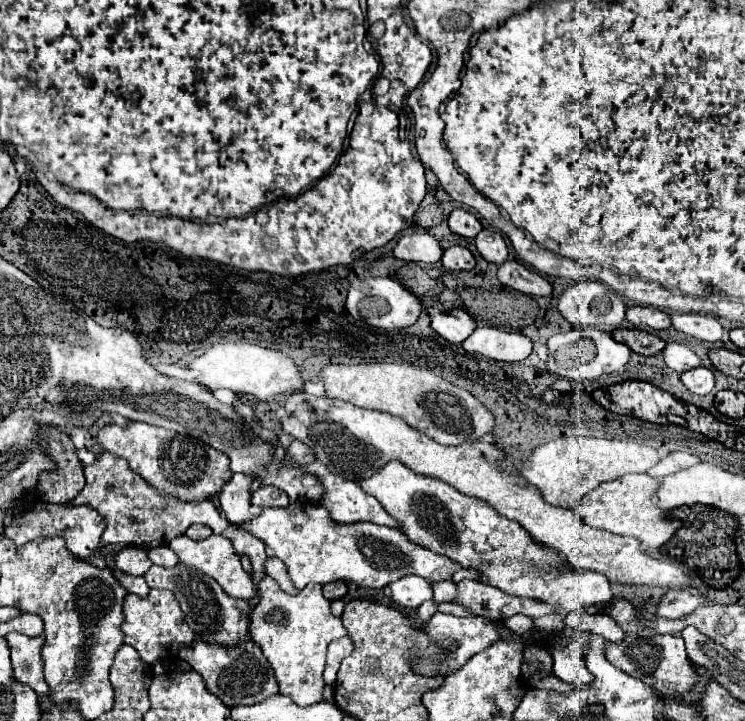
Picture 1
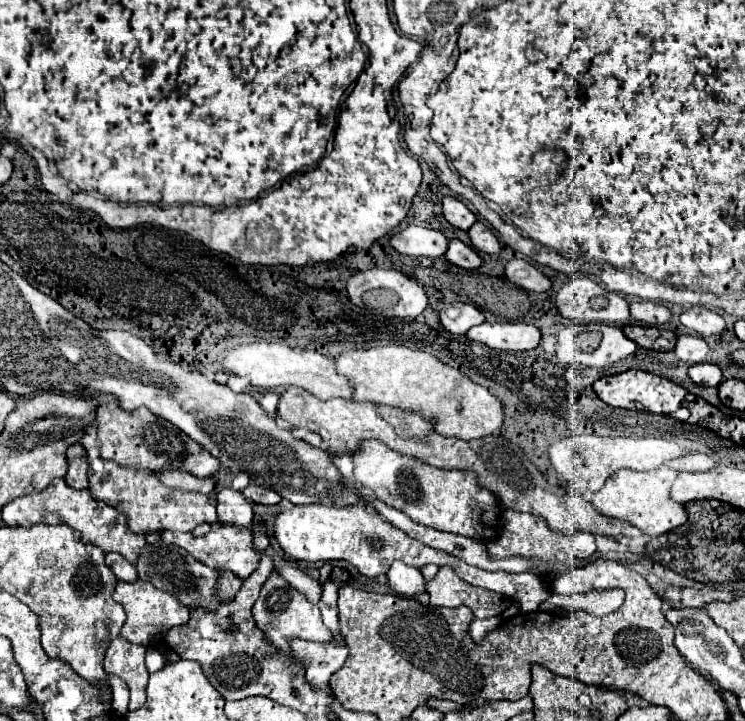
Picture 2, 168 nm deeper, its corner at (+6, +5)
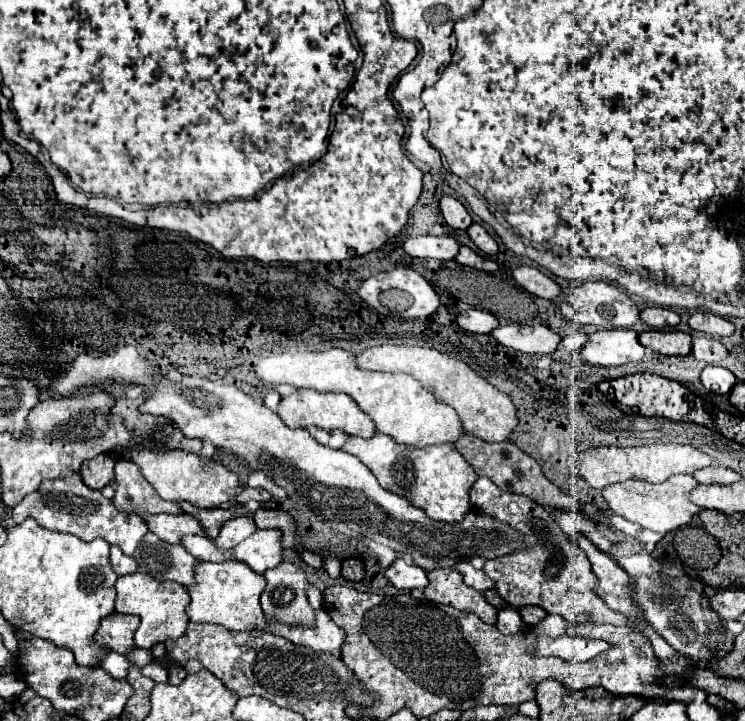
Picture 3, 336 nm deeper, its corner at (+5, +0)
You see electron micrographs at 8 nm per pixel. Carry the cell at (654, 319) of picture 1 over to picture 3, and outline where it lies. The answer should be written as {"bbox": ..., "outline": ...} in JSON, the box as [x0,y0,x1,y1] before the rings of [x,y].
{"bbox":[641,307,679,331],"outline":[[[651,307],[641,311],[641,323],[649,325],[651,329],[663,331],[663,329],[673,329],[679,325],[679,315],[673,309],[665,309],[665,307]]]}

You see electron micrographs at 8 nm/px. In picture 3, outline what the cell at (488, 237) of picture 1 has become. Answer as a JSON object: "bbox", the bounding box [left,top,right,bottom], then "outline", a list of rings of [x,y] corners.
{"bbox":[467,223,499,257],"outline":[[[473,223],[473,225],[467,229],[467,233],[469,233],[469,237],[473,239],[473,243],[477,245],[477,249],[481,249],[485,255],[489,255],[489,257],[497,255],[499,247],[497,247],[495,239],[493,239],[479,223]]]}

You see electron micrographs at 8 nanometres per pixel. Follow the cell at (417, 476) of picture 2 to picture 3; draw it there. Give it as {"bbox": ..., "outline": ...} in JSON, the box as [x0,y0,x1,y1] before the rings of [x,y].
{"bbox":[343,433,477,523],"outline":[[[375,433],[375,437],[371,439],[349,437],[343,445],[343,451],[359,457],[359,461],[363,461],[371,469],[383,489],[409,499],[411,505],[423,509],[425,515],[433,521],[459,523],[473,509],[469,489],[477,481],[477,473],[451,443],[417,449],[397,445],[391,437]]]}

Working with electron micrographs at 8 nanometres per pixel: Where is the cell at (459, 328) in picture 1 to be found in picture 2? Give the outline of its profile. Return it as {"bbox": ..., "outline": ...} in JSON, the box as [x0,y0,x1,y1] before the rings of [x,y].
{"bbox":[440,302,484,334],"outline":[[[452,302],[440,310],[440,322],[452,334],[466,334],[472,326],[484,322],[484,314],[474,304]]]}

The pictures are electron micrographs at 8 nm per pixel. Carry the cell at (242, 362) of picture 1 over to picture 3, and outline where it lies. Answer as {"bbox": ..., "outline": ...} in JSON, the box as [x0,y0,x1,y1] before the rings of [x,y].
{"bbox":[255,349,463,447],"outline":[[[345,349],[327,351],[297,351],[297,353],[271,353],[255,365],[255,375],[267,385],[287,383],[297,389],[315,389],[319,393],[345,393],[349,395],[377,425],[379,433],[393,437],[401,445],[431,447],[443,443],[455,443],[463,433],[455,411],[439,403],[427,393],[419,381],[405,373],[373,373],[361,371],[355,365],[355,355]]]}

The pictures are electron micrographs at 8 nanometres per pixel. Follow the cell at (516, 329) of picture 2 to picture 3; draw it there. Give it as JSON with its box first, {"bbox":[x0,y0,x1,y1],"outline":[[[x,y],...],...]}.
{"bbox":[491,325,559,353],"outline":[[[499,325],[491,331],[491,337],[495,337],[503,347],[515,349],[521,353],[553,353],[559,345],[559,335],[555,335],[545,325]]]}

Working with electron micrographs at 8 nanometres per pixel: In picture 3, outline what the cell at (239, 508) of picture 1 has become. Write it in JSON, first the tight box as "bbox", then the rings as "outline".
{"bbox":[215,515,257,549],"outline":[[[239,515],[239,517],[233,517],[221,525],[219,537],[215,541],[219,547],[231,549],[237,543],[241,543],[243,539],[247,539],[251,533],[255,533],[255,529],[257,527],[255,527],[251,515]]]}

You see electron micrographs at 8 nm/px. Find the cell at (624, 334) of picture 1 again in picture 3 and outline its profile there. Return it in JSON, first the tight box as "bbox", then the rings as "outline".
{"bbox":[639,331,691,355],"outline":[[[645,331],[639,333],[639,343],[663,355],[687,355],[691,351],[691,335],[683,331]]]}

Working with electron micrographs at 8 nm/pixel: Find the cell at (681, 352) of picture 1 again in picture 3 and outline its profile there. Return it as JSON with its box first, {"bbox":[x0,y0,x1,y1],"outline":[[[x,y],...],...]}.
{"bbox":[691,335,729,365],"outline":[[[703,335],[691,341],[691,355],[707,365],[719,365],[729,355],[729,351],[717,339]]]}

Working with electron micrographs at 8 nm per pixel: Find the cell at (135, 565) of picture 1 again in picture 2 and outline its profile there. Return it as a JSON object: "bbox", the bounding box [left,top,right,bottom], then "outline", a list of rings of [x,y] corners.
{"bbox":[2,478,146,562],"outline":[[[64,478],[54,480],[54,484],[50,484],[46,490],[42,490],[38,494],[18,496],[18,498],[10,500],[10,504],[6,504],[2,508],[2,520],[8,526],[24,526],[24,528],[30,528],[32,524],[38,524],[38,522],[68,524],[72,530],[78,530],[82,534],[82,540],[96,544],[104,552],[118,552],[130,562],[138,560],[140,548],[146,544],[144,532],[134,534],[134,532],[130,532],[130,528],[126,528],[126,514],[114,510],[108,504],[102,504],[100,500],[94,500],[90,496],[88,488],[84,488],[84,490],[70,488],[64,482]]]}

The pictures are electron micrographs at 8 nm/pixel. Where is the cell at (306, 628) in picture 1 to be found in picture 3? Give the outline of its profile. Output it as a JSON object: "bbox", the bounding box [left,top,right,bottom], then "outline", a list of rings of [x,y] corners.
{"bbox":[261,563,315,627],"outline":[[[279,563],[265,571],[265,579],[267,587],[261,595],[261,609],[269,619],[283,625],[315,627],[315,611],[305,597],[307,577],[299,567]]]}

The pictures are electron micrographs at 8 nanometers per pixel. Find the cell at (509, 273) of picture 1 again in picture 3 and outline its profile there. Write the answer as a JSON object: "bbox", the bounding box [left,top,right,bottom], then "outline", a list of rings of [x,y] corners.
{"bbox":[513,265,561,299],"outline":[[[523,265],[523,267],[513,269],[513,279],[517,281],[517,285],[521,285],[525,291],[529,291],[535,297],[555,299],[561,293],[561,287],[535,267]]]}

